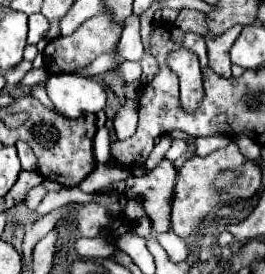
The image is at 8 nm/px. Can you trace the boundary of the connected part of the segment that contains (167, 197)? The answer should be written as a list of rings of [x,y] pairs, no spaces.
[[[161,159],[159,165],[143,177],[127,179],[127,197],[141,197],[143,207],[153,219],[155,231],[169,231],[169,215],[171,215],[171,197],[175,187],[175,167],[169,159]]]

